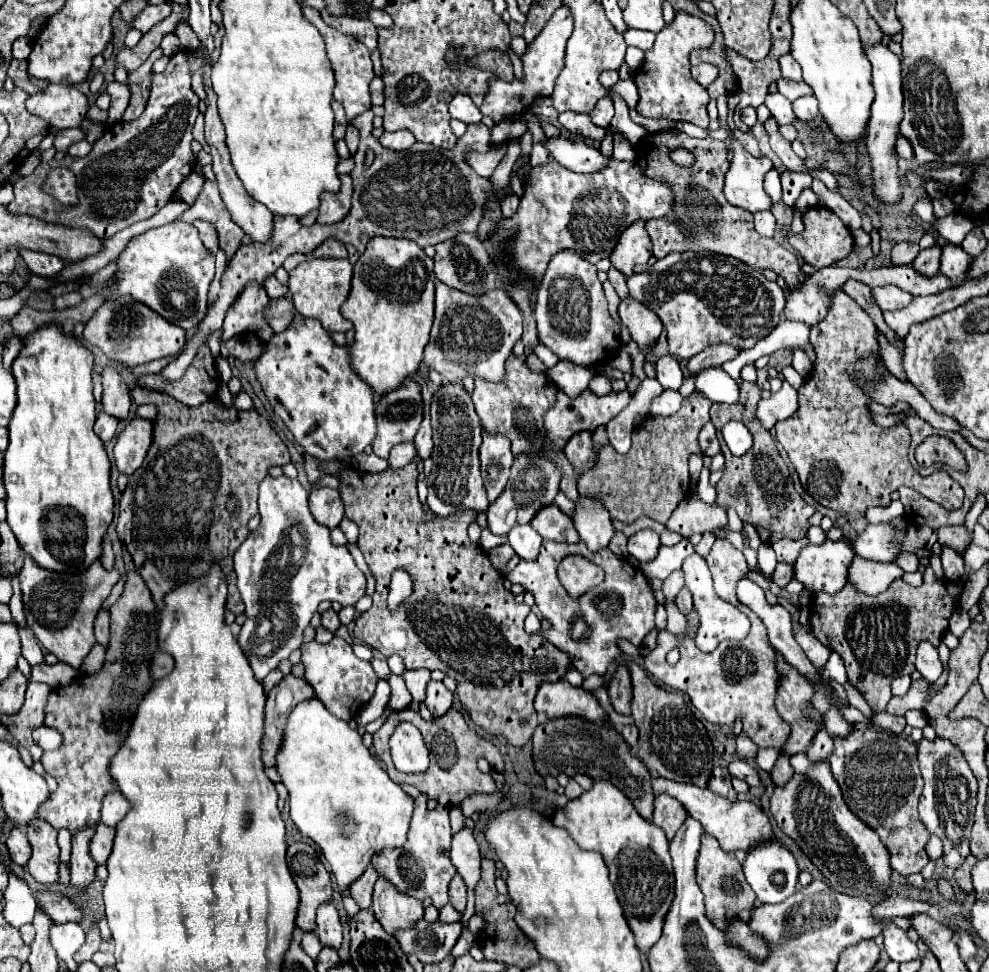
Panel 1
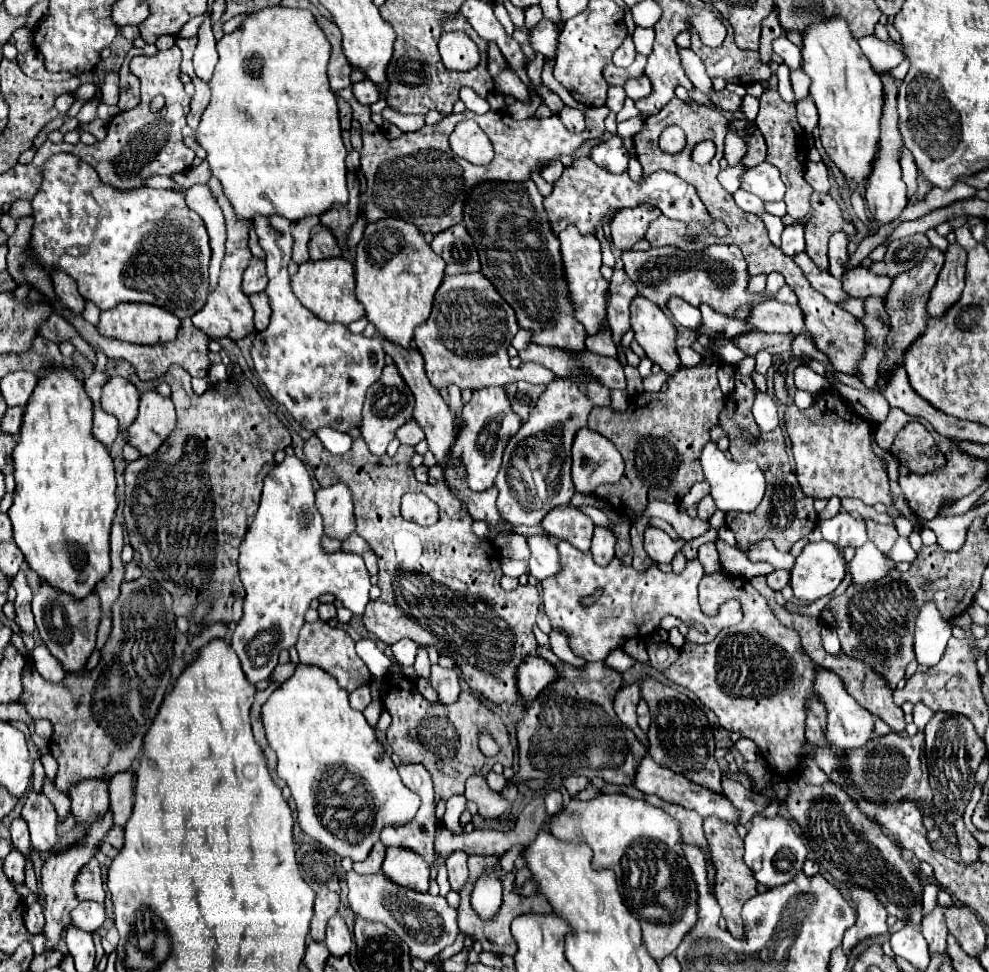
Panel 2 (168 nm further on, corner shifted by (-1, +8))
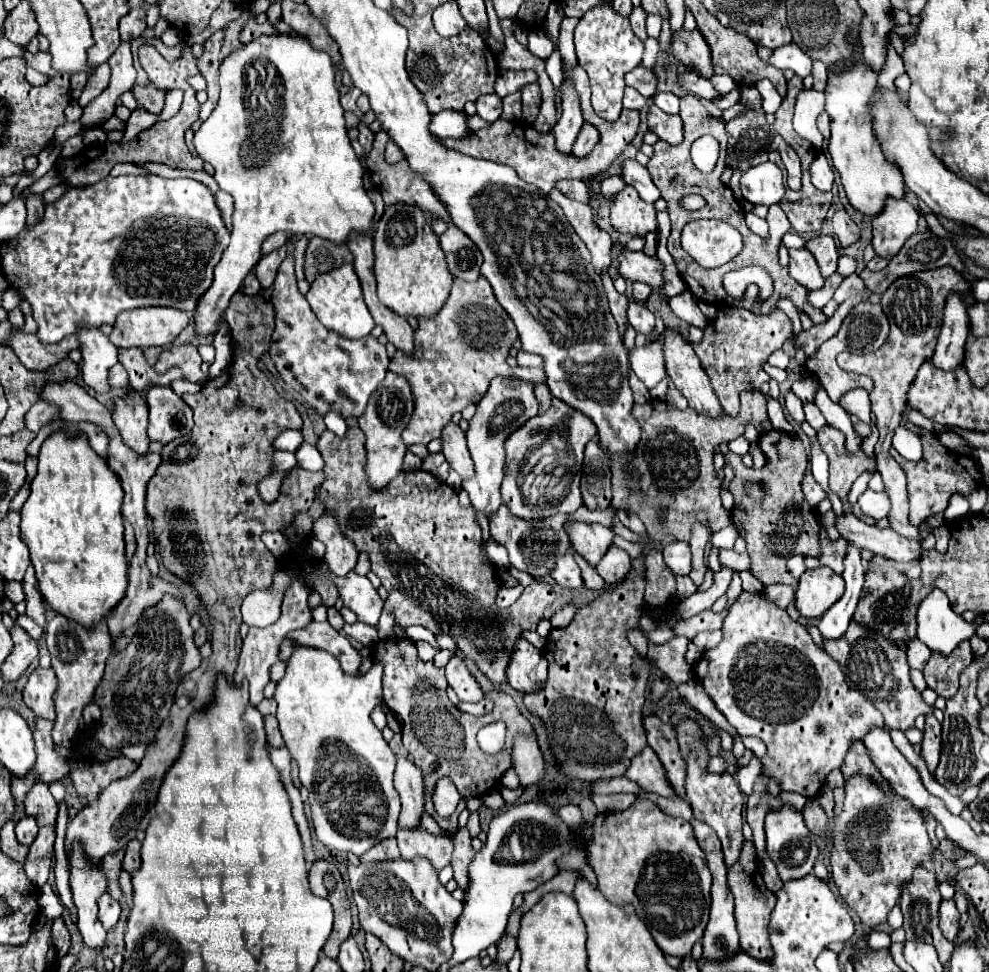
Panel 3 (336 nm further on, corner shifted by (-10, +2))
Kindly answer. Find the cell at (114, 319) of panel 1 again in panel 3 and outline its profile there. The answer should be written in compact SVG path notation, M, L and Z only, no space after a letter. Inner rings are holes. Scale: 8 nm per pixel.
M142 307L118 315L110 341L116 347L168 345L188 325L190 315L168 307Z

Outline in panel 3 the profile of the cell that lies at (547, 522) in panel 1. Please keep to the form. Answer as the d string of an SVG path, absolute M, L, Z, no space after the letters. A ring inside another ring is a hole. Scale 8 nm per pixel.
M568 521L566 533L572 541L572 547L578 555L582 555L590 565L596 565L606 551L612 545L614 533L612 529L600 525L600 523L580 523L580 521Z

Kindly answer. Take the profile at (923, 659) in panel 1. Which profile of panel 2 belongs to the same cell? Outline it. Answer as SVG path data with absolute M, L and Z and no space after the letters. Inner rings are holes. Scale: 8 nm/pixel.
M933 603L921 607L915 627L915 657L919 665L933 667L941 661L947 641L951 637L951 625L941 619Z

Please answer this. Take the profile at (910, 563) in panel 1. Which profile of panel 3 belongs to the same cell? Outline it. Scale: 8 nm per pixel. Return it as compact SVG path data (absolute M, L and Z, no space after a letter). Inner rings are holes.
M842 513L840 517L836 517L834 525L844 539L848 539L856 547L868 549L876 555L882 555L882 557L888 557L894 561L904 561L904 563L920 559L920 555L922 555L922 547L918 541L910 541L910 539L894 533L894 529L890 529L890 527L878 529L874 525L868 525L868 523L860 521L858 517L854 517L852 513Z

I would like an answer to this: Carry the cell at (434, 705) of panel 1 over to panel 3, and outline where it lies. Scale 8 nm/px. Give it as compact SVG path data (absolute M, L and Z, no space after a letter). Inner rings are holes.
M454 655L448 661L448 665L446 665L446 677L448 677L448 685L456 691L456 695L458 695L460 701L478 703L484 697L482 687L478 685L478 681L474 679L474 675L466 667L466 661L460 655Z

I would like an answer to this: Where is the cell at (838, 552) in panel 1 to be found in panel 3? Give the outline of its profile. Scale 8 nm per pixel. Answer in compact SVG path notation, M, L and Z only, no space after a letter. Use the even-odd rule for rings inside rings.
M828 567L806 571L796 587L794 605L806 619L822 617L844 593L844 579Z

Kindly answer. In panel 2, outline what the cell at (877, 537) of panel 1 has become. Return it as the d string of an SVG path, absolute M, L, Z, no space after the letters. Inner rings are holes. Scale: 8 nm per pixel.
M839 511L833 519L819 521L819 531L825 541L835 543L841 551L845 547L861 547L869 541L865 521L857 521L847 511Z

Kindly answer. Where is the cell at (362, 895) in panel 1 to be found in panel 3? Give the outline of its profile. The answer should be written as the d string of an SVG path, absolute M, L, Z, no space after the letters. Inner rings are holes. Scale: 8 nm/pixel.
M390 837L386 841L380 841L374 845L374 849L366 851L360 861L362 863L368 863L368 861L384 861L384 859L394 859L394 857L400 857L400 851L398 851L398 845L396 845L396 837Z

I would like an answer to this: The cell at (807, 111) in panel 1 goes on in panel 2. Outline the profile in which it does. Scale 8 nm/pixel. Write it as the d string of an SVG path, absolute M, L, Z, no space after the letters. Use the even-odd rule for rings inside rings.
M811 95L797 101L797 121L807 133L811 133L817 127L817 119L819 119L819 115L817 115L817 107L815 107Z

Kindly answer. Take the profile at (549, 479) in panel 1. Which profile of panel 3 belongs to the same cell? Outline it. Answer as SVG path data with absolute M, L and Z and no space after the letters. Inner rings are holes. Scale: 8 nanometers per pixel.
M554 399L552 407L544 415L536 415L528 419L522 427L512 431L506 441L506 465L502 479L502 501L516 517L526 519L542 519L554 513L574 513L582 505L580 495L580 467L584 457L586 443L596 435L594 423L588 417L582 417L576 409L562 405L562 401ZM560 433L566 439L564 451L550 445L550 437Z

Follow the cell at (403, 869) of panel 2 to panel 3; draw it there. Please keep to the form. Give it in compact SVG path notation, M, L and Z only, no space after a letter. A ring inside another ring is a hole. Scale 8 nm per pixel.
M398 827L396 839L398 839L402 857L410 857L410 859L414 859L418 855L430 857L434 869L438 869L438 871L450 863L452 849L454 849L450 833L434 835L422 827L414 827L414 829Z

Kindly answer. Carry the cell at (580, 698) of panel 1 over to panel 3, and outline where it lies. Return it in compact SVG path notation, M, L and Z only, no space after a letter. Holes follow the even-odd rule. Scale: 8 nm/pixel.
M518 639L510 653L506 677L508 683L522 693L538 689L538 685L546 681L546 659L542 657L540 649L526 639Z

